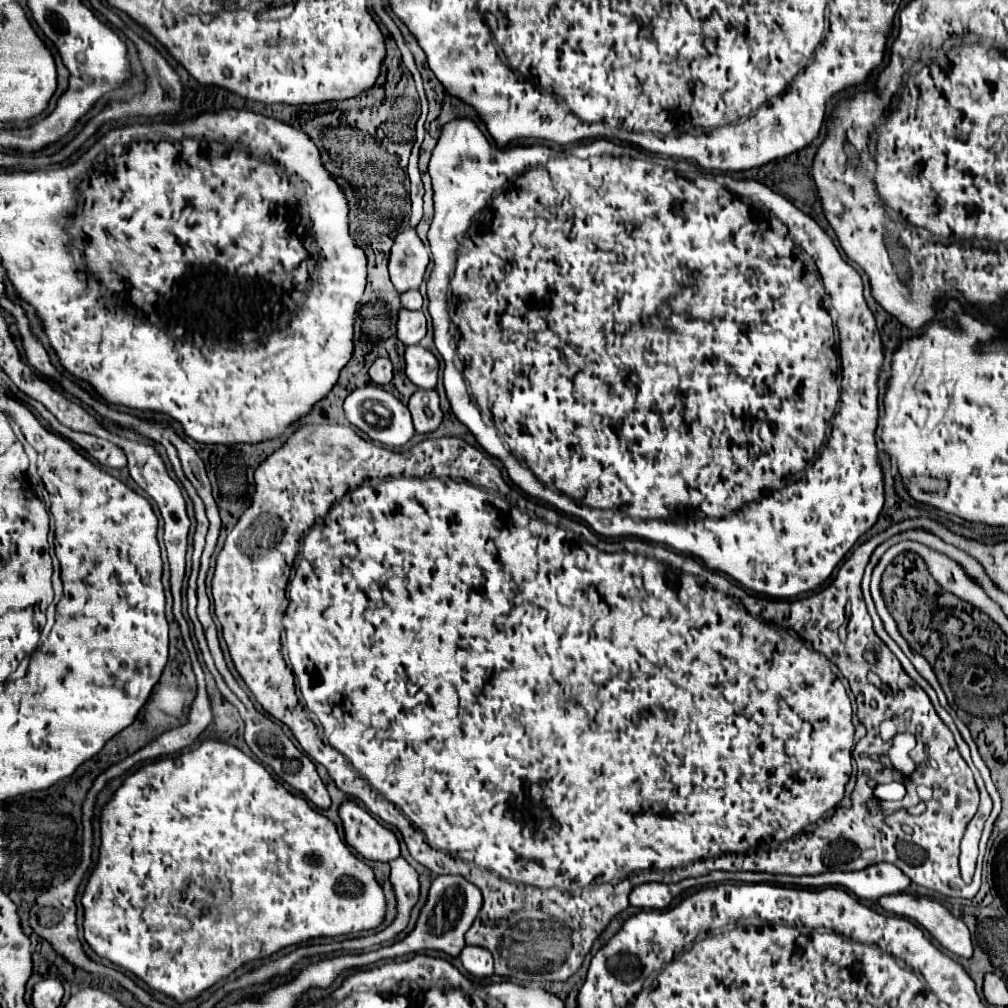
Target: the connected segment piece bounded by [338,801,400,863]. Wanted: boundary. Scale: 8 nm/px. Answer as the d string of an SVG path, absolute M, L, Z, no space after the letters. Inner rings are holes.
M354 801L340 805L340 819L344 823L344 837L350 847L354 847L368 861L390 863L400 857L400 845L396 835L382 827L366 809Z

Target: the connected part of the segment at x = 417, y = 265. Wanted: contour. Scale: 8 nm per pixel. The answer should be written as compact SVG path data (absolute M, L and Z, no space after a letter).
M400 231L390 249L390 279L394 287L400 293L408 289L418 289L424 279L428 261L428 251L416 231Z

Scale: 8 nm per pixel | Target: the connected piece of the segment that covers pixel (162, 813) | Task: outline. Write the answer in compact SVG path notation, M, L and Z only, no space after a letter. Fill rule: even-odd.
M210 739L204 741L198 749L182 753L180 757L160 759L156 763L138 769L122 783L122 787L114 793L112 801L104 807L100 825L102 825L102 847L100 847L98 865L94 867L86 891L82 895L84 937L100 957L106 957L114 965L128 969L130 973L138 975L144 983L148 983L152 989L162 991L180 1003L194 999L204 989L212 987L216 981L230 975L240 965L254 959L270 957L282 947L298 945L312 937L336 937L336 935L368 931L378 927L384 919L386 899L382 887L374 879L372 867L366 865L350 851L350 847L338 835L336 825L330 819L326 819L322 813L314 811L304 797L292 795L288 789L276 783L260 763L244 755L240 749L222 741ZM206 891L214 893L212 905L208 905L204 899Z

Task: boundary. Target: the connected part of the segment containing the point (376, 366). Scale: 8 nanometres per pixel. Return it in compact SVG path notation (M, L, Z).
M376 359L370 367L370 379L376 385L386 385L392 381L392 363L390 359Z

